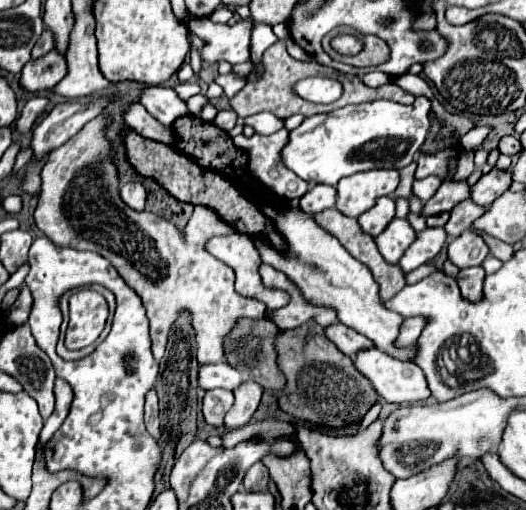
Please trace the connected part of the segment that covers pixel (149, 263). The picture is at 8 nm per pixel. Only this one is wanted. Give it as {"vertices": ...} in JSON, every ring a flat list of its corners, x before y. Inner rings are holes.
{"vertices":[[100,114,98,118,90,120,76,136,72,136,66,144,50,152,50,158,42,170,42,194,38,198,38,206,34,212,36,226,60,248,74,248,74,250,90,250,104,256,124,278,124,282,140,296,142,304,146,306,146,314,150,318,150,338,152,338,152,352,154,358,160,360,166,350,166,342,174,322,186,312,192,320,192,328,196,332,198,344,198,362,212,362,224,360,222,352,222,338,240,316,246,318,264,318,266,306,260,300,244,298,234,290,234,270,216,260,206,251,205,243,214,234,232,234,226,222,220,222,212,210,196,206,194,214,190,216,184,230,176,224,168,222,166,218,143,210,136,212,126,206,120,198,120,180,118,180,118,166,116,166,116,152,112,150,112,142,106,136,106,128,110,126,110,114]]}

